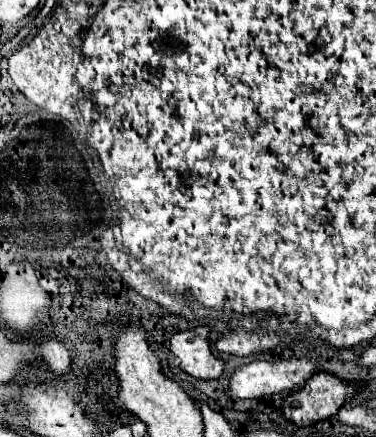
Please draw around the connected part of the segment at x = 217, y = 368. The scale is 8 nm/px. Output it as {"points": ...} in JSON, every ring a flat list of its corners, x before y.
{"points":[[197,326,177,332,169,344,171,352,181,360,181,370,195,378,221,378,225,362,217,358,209,344,209,326]]}

